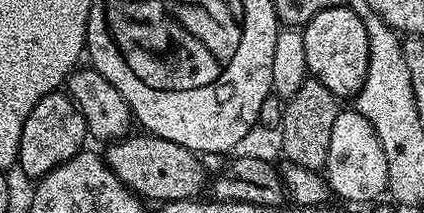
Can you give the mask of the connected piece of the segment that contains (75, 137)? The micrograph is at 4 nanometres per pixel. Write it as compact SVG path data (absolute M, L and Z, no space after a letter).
M57 92L42 96L38 104L34 104L34 112L26 116L26 124L22 124L22 140L16 157L18 170L26 177L32 178L31 180L45 178L54 168L66 164L66 160L85 149L84 138L88 137L86 120L67 93Z

